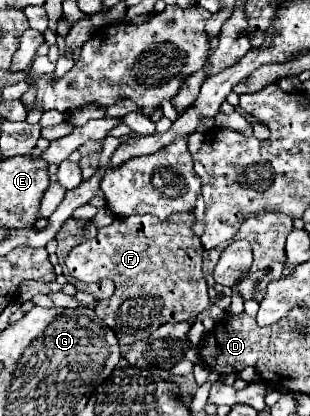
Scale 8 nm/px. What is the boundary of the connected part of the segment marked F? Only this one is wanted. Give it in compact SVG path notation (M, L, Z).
M134 214L128 218L116 218L110 226L100 228L98 236L86 240L72 248L66 258L66 268L70 276L85 282L94 283L102 278L110 278L116 284L112 298L96 302L94 310L98 318L112 328L122 348L132 346L134 342L152 336L166 322L184 322L196 318L204 308L210 306L208 286L202 274L202 244L200 238L192 232L194 214L182 214L180 218L172 218L172 222L160 222L152 214Z

